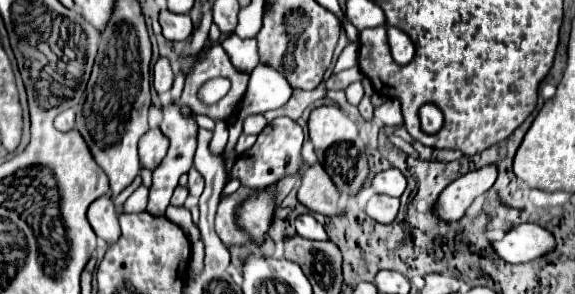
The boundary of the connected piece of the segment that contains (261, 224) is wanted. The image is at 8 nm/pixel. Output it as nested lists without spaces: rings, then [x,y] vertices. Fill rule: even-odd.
[[[261,192],[245,200],[239,208],[239,226],[245,228],[255,242],[263,240],[263,234],[269,230],[273,220],[273,196],[269,192]]]

